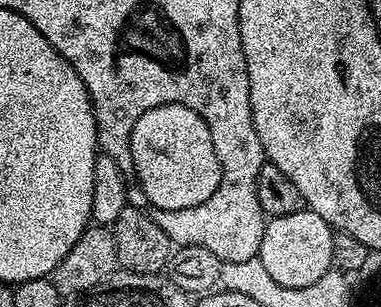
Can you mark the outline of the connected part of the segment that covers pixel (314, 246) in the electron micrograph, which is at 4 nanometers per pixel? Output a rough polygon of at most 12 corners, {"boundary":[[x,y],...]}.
{"boundary":[[304,209],[271,219],[258,258],[282,287],[332,270],[333,228]]}

